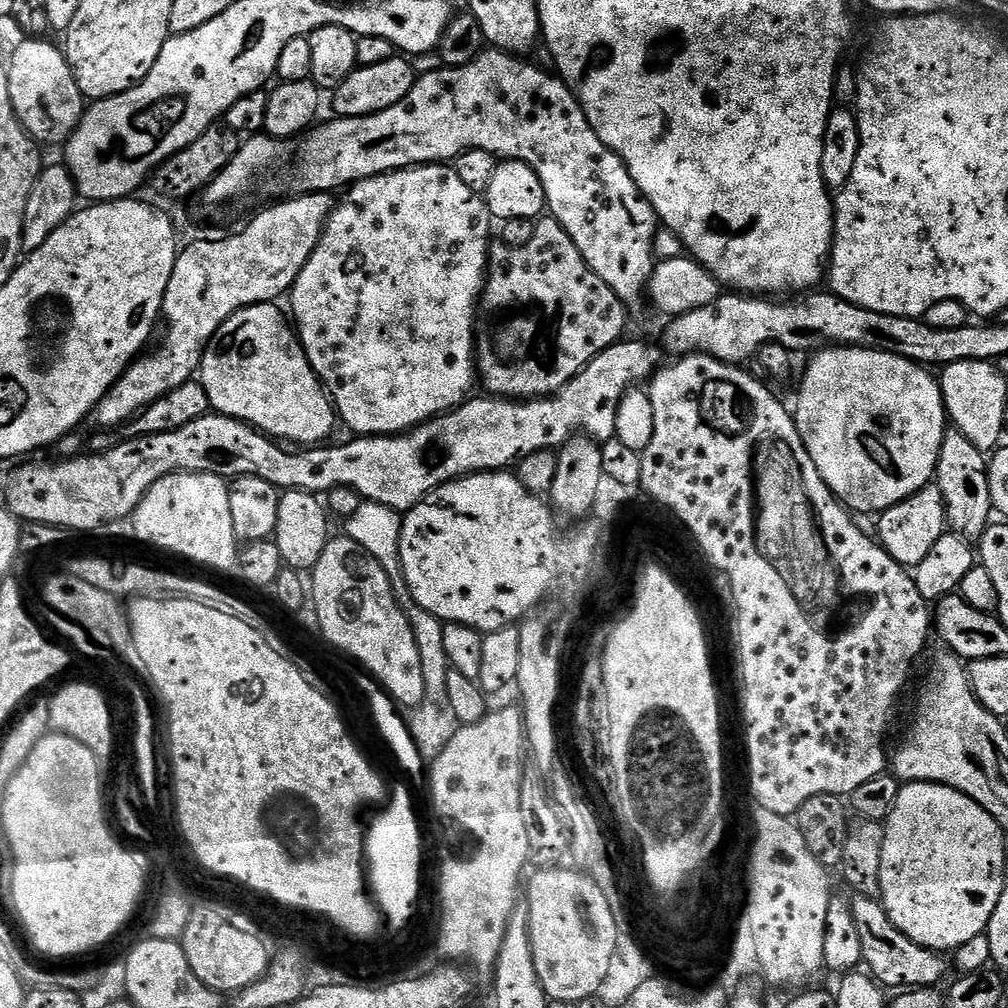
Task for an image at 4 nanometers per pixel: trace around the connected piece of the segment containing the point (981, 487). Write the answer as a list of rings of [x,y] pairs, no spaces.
[[[954,426],[944,433],[934,484],[942,490],[942,498],[948,508],[948,528],[968,540],[979,541],[994,516],[988,481],[988,460],[985,453],[980,452],[978,446],[974,446],[974,442],[970,442],[970,438],[966,438],[966,434],[962,434]]]

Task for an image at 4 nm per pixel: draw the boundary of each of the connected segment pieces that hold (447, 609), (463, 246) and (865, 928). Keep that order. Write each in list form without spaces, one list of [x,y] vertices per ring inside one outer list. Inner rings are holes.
[[[501,470],[499,472],[478,472],[459,480],[450,480],[446,484],[429,492],[419,504],[408,509],[403,517],[400,540],[401,570],[405,582],[409,586],[409,592],[415,602],[422,608],[434,615],[441,622],[450,624],[465,624],[475,628],[481,634],[487,634],[494,630],[502,630],[517,622],[523,621],[529,612],[533,611],[541,603],[540,600],[548,591],[553,591],[552,572],[556,572],[556,532],[558,524],[553,509],[547,503],[544,504],[539,495],[530,493],[526,486],[522,486],[520,479],[511,471]]]
[[[444,162],[418,164],[411,168],[400,168],[396,172],[385,172],[382,176],[371,176],[351,185],[341,196],[344,197],[341,200],[339,197],[328,216],[314,254],[310,254],[302,274],[296,276],[290,293],[290,316],[304,353],[308,355],[310,366],[320,377],[343,427],[345,424],[357,437],[395,436],[411,432],[416,425],[425,424],[427,420],[434,420],[460,407],[469,399],[468,391],[471,390],[472,383],[477,383],[478,305],[480,293],[484,291],[484,278],[488,275],[488,253],[494,236],[494,221],[488,213],[488,203],[484,201],[483,195],[470,190],[470,186],[465,186],[462,178],[458,178],[455,167]]]
[[[857,895],[851,901],[854,922],[858,926],[858,934],[862,940],[863,963],[867,971],[874,977],[875,983],[891,990],[907,990],[909,988],[931,988],[939,985],[940,979],[950,972],[943,955],[930,948],[918,946],[902,930],[898,930],[884,912],[884,905],[879,899]],[[868,964],[868,967],[867,967]]]

